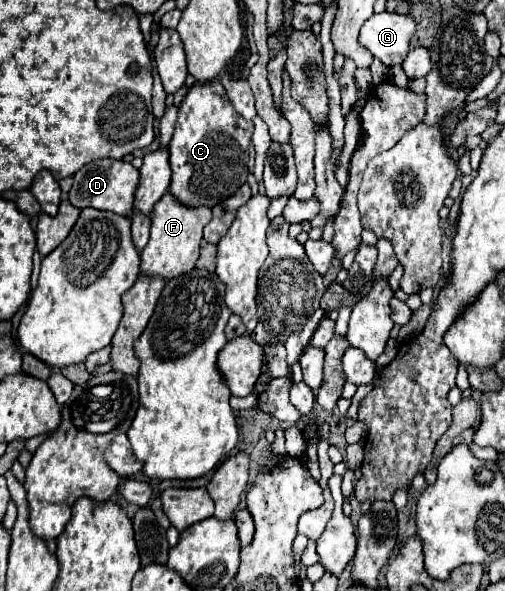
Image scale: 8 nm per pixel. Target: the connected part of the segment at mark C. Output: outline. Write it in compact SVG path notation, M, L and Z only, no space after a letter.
M218 79L194 83L178 109L178 121L170 143L170 191L184 205L214 207L234 195L248 175L248 143L254 123L238 117Z

